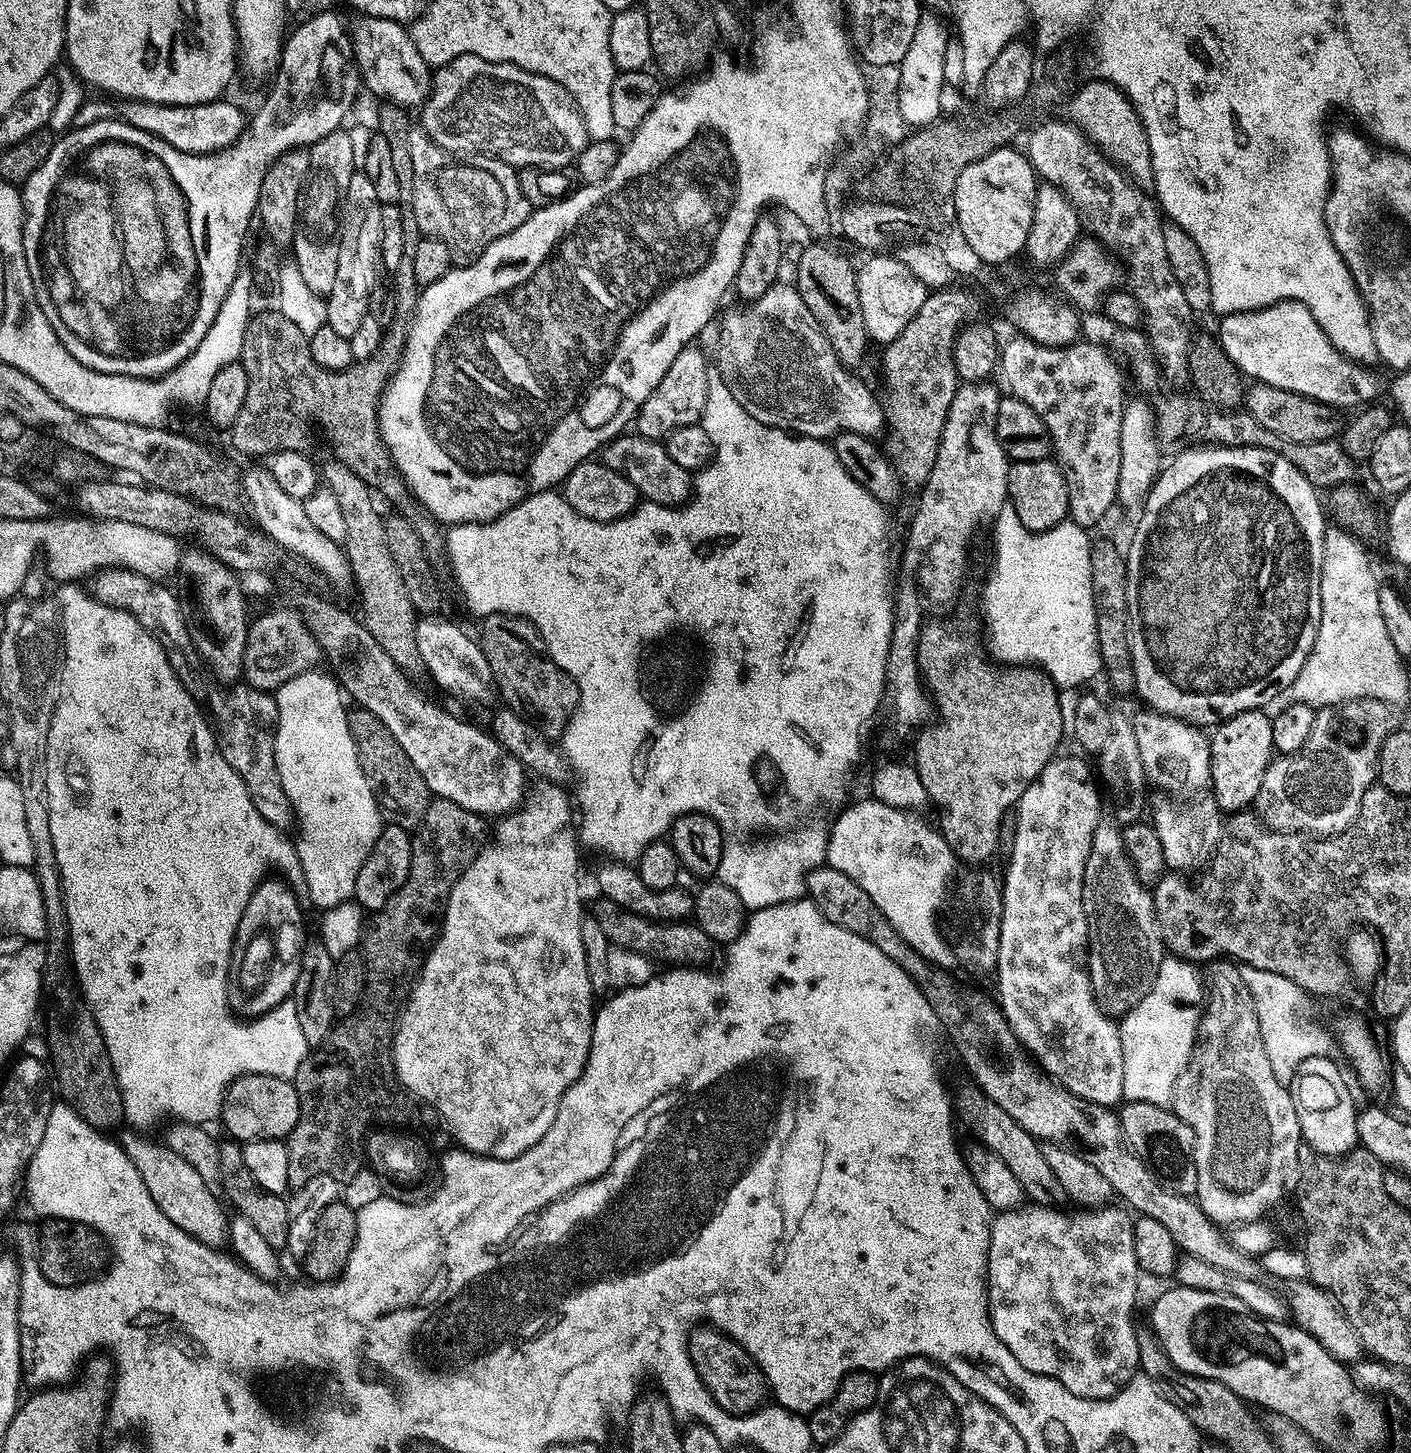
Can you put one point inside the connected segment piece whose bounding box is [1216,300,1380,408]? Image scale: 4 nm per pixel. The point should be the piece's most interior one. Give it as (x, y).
(1282, 345)

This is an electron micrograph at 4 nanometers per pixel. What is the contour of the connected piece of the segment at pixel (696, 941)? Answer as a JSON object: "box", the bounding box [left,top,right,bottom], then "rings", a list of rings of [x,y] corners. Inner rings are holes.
{"box":[594,899,710,966],"rings":[[[597,899],[594,917],[612,946],[634,950],[653,962],[665,960],[668,966],[700,966],[708,956],[710,941],[707,934],[692,922],[665,922],[652,920],[638,912],[631,912],[613,900]]]}

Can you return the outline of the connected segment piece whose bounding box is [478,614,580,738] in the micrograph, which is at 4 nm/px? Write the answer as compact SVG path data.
M497 614L483 617L481 624L484 625L480 628L478 643L492 671L495 691L500 691L504 699L501 701L526 722L533 724L543 736L563 737L564 729L580 705L580 691L571 672L558 667L555 659L542 662L542 658L532 658L526 646L516 642L520 640L520 632L526 630L524 617Z

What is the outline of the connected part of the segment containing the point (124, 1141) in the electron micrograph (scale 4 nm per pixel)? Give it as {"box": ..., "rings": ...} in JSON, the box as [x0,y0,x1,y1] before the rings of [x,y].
{"box":[118,1132,230,1245],"rings":[[[124,1132],[118,1136],[120,1147],[130,1162],[134,1162],[134,1170],[142,1174],[142,1182],[146,1182],[146,1190],[150,1190],[150,1198],[154,1198],[158,1210],[162,1210],[162,1214],[166,1214],[174,1226],[186,1230],[186,1234],[194,1239],[201,1240],[204,1244],[219,1245],[219,1240],[223,1241],[229,1231],[230,1218],[224,1214],[225,1205],[216,1201],[213,1189],[202,1178],[202,1174],[198,1174],[198,1170],[186,1162],[186,1158],[170,1150],[159,1139],[156,1140],[139,1136],[136,1132]]]}

